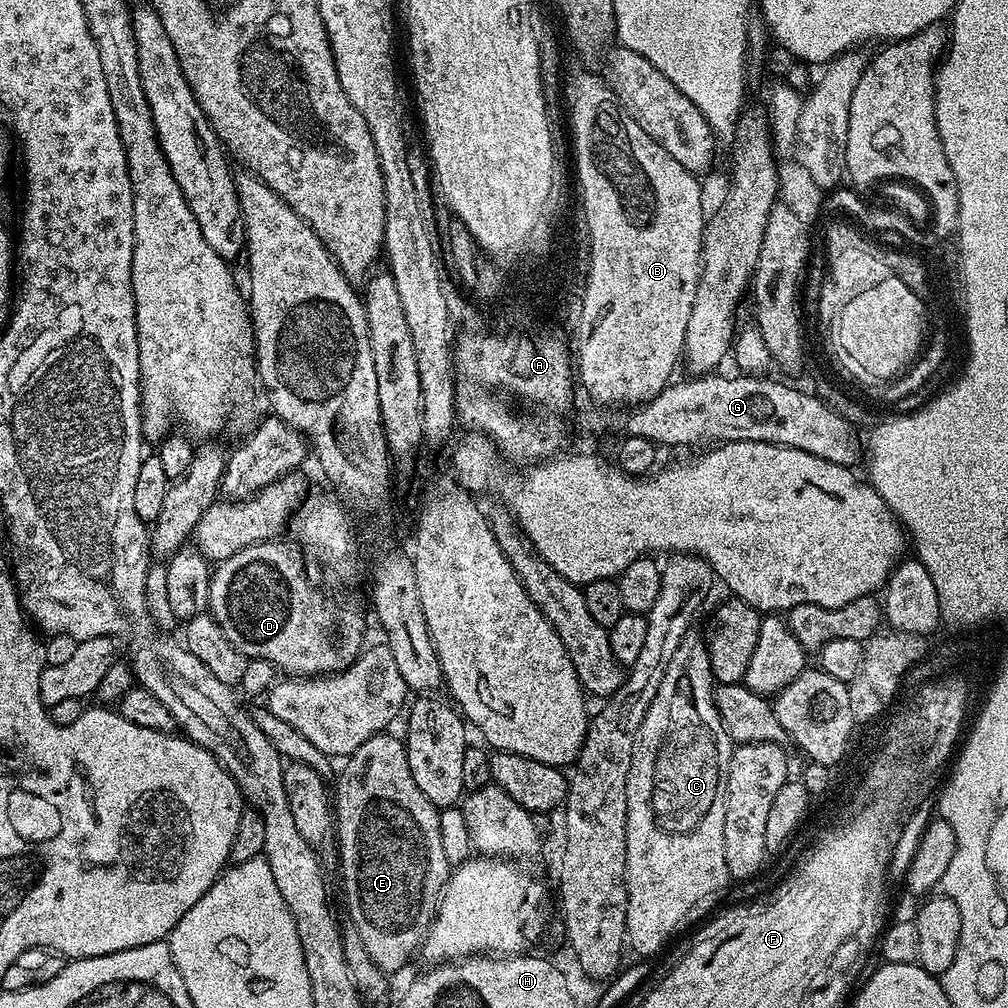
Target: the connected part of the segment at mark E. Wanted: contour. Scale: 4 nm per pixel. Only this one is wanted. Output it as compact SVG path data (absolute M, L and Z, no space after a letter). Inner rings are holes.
M377 734L370 737L366 742L358 746L356 752L347 757L344 769L340 768L338 779L334 784L334 823L338 837L338 872L344 875L344 900L348 903L347 919L354 925L366 946L370 958L385 974L400 972L412 960L412 955L421 951L424 937L428 935L428 928L432 919L436 916L436 910L440 903L440 894L448 882L450 866L446 862L446 854L442 851L442 830L440 829L440 814L438 809L431 804L418 790L418 782L414 782L414 774L410 774L410 762L408 761L408 750L403 739L389 734Z

